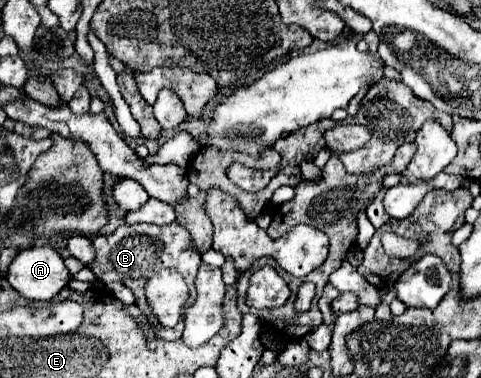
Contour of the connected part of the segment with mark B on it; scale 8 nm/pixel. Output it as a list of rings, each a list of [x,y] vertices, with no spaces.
[[[174,220],[166,226],[158,226],[158,224],[120,226],[112,234],[98,236],[94,240],[94,248],[96,248],[96,258],[88,266],[94,272],[94,276],[104,284],[122,282],[124,286],[132,288],[132,292],[136,296],[136,304],[140,306],[140,310],[144,314],[148,314],[148,320],[156,326],[160,338],[164,338],[164,340],[182,338],[182,332],[184,332],[183,319],[174,328],[162,328],[152,314],[152,308],[146,300],[146,294],[144,294],[144,286],[146,286],[146,280],[150,280],[150,276],[154,276],[158,270],[170,268],[170,270],[176,270],[178,274],[184,276],[184,280],[189,286],[191,300],[196,299],[194,278],[196,278],[196,270],[202,264],[202,260],[200,260],[200,254],[194,252],[194,244],[190,244],[190,232],[186,232],[186,228],[180,228],[178,220]]]

